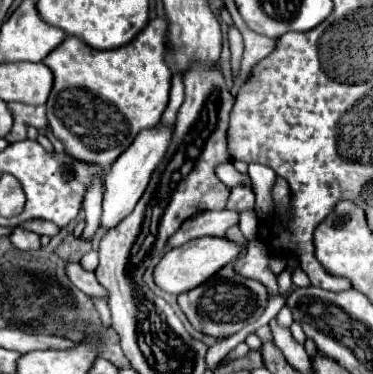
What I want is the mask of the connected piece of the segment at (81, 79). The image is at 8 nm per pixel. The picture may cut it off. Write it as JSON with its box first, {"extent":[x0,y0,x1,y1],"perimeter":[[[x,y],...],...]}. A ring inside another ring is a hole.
{"extent":[42,17,172,169],"perimeter":[[[156,17],[120,49],[96,51],[74,37],[66,37],[42,61],[54,75],[54,85],[46,101],[48,123],[72,159],[108,169],[142,129],[158,125],[168,105],[172,77],[164,63],[164,35],[166,21]],[[64,125],[82,143],[64,143]]]}

